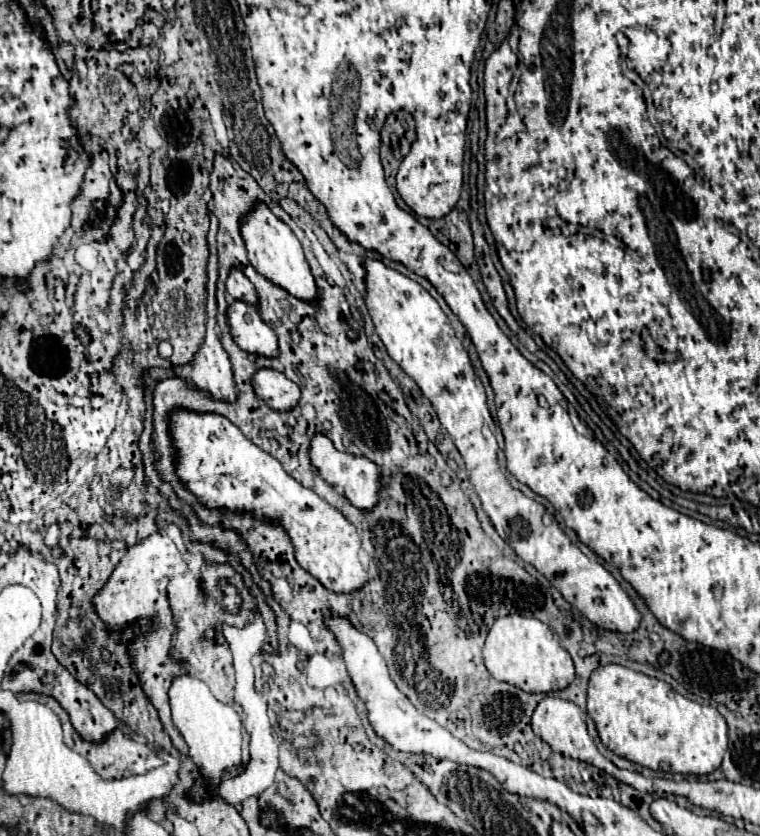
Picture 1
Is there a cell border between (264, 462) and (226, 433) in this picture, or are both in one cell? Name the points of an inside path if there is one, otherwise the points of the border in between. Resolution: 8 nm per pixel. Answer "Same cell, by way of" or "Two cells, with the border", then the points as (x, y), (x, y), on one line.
Same cell, by way of (239, 457)

